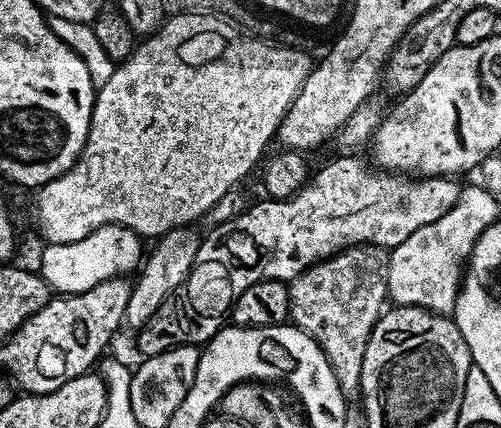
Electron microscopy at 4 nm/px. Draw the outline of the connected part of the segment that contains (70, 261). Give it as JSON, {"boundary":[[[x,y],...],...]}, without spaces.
{"boundary":[[[110,223],[89,233],[89,237],[81,237],[81,241],[47,243],[44,246],[43,256],[39,259],[37,271],[51,286],[52,292],[60,296],[85,293],[101,285],[101,281],[117,279],[134,272],[145,255],[143,243],[144,240],[133,229]]]}

